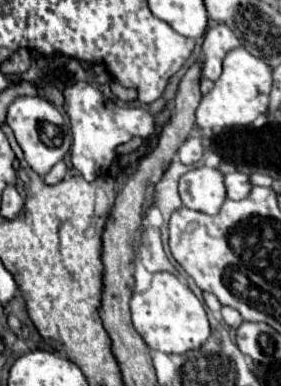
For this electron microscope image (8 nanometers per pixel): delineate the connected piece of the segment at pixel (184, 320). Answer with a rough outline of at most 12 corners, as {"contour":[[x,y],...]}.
{"contour":[[171,273],[131,299],[133,325],[167,355],[211,335],[203,303]]}

